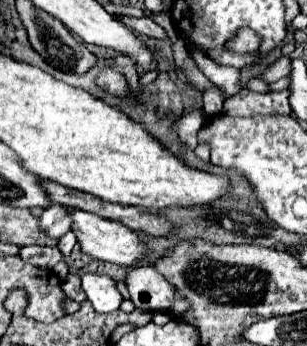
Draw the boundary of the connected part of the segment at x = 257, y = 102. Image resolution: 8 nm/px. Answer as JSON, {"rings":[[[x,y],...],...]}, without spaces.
{"rings":[[[243,88],[239,94],[231,96],[223,104],[223,112],[229,116],[269,116],[269,114],[291,114],[288,103],[289,91],[259,94]]]}

